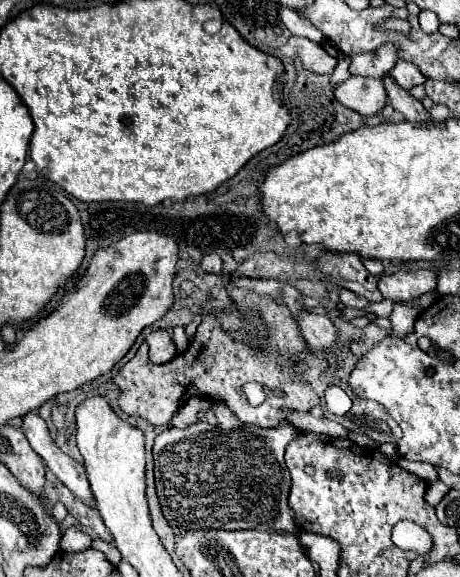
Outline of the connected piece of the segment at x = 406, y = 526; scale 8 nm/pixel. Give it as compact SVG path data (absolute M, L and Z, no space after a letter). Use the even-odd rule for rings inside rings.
M400 521L400 523L396 523L394 531L392 531L392 541L400 549L418 551L420 557L424 557L424 553L432 547L430 533L426 529L422 529L420 525L416 525L414 521Z

